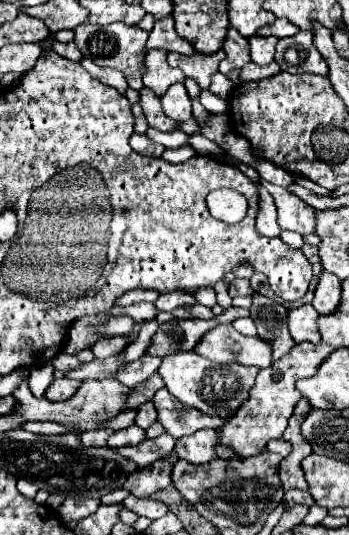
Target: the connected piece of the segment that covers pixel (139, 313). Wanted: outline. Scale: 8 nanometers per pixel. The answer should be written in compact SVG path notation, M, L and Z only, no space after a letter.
M138 303L138 305L130 305L130 307L112 307L108 313L126 313L126 315L130 315L136 323L138 321L144 321L144 319L152 319L152 317L156 317L156 307L152 305L152 303Z

